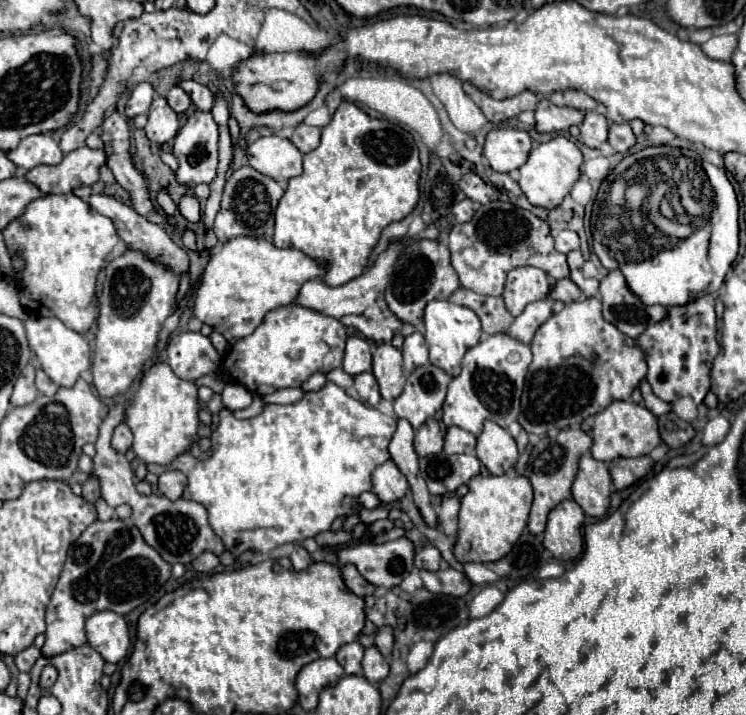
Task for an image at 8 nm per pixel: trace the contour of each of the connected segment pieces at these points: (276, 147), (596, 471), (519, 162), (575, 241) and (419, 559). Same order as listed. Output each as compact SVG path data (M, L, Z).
M275 134L255 140L247 148L247 158L257 172L277 182L287 182L303 172L303 154L287 138Z
M589 454L581 456L579 476L573 482L571 494L587 516L605 516L611 494L611 474L607 470L607 464L593 460Z
M497 128L487 134L485 158L495 172L513 172L521 168L531 152L529 134L519 128Z
M563 230L555 236L555 248L563 254L567 254L571 250L579 250L579 236L571 230Z
M423 544L417 552L415 552L415 568L419 570L439 570L439 562L441 562L441 554L433 544Z

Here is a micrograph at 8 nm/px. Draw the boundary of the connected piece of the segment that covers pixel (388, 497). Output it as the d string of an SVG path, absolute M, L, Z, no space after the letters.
M387 460L385 464L377 466L373 470L373 492L379 496L381 502L397 502L405 496L409 484L407 478L401 474L401 470L393 464L393 460Z

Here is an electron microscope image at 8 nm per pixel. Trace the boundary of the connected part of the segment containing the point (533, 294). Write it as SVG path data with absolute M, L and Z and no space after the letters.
M533 266L513 268L507 274L503 300L509 314L519 316L527 304L543 300L549 294L549 280L547 274Z

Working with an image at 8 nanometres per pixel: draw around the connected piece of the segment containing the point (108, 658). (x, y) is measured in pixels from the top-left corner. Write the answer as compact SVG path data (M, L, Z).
M95 612L85 620L87 644L97 650L105 662L119 662L129 650L129 628L125 619L115 612Z

